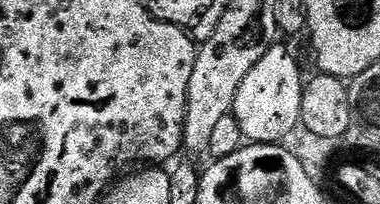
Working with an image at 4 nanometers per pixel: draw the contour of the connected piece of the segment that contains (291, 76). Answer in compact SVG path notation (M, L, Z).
M283 44L272 46L245 80L241 80L241 88L237 88L234 116L237 124L241 124L244 139L251 144L279 144L286 134L294 132L300 125L301 100L305 83L305 75L299 71L299 62L283 47Z

